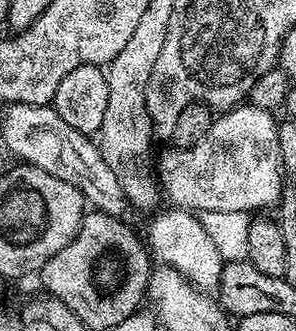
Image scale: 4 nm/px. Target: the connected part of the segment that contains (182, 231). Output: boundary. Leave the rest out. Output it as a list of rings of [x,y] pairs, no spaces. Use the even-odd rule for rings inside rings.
[[[168,206],[165,209],[165,212],[157,211],[157,216],[148,224],[146,242],[155,259],[178,270],[201,292],[211,293],[219,289],[226,262],[218,254],[218,246],[214,246],[210,234],[206,234],[206,226],[202,226],[200,216],[186,208]]]

